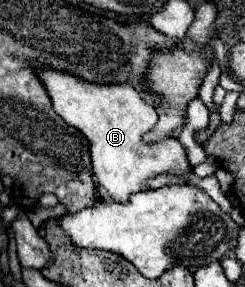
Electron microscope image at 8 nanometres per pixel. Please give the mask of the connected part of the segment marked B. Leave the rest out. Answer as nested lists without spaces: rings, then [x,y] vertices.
[[[36,60],[28,62],[30,68],[38,74],[38,78],[42,80],[42,86],[46,88],[54,112],[70,126],[74,126],[76,130],[80,130],[88,144],[90,144],[90,160],[92,160],[92,172],[94,172],[94,184],[112,200],[116,202],[126,202],[130,194],[140,192],[142,190],[142,182],[150,176],[162,174],[162,172],[176,172],[182,174],[188,170],[188,158],[186,158],[186,150],[182,148],[182,144],[176,138],[166,138],[162,142],[156,144],[146,144],[142,142],[142,134],[152,130],[154,124],[158,122],[158,114],[152,108],[152,104],[146,104],[146,100],[140,96],[140,92],[136,92],[134,86],[130,84],[90,84],[86,80],[82,80],[80,76],[74,76],[70,72],[62,72],[50,66],[42,66]]]

